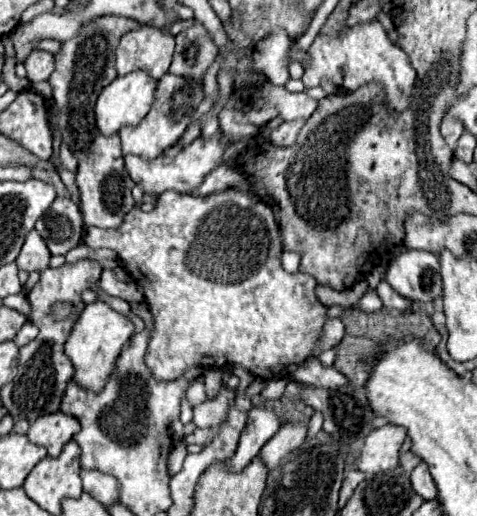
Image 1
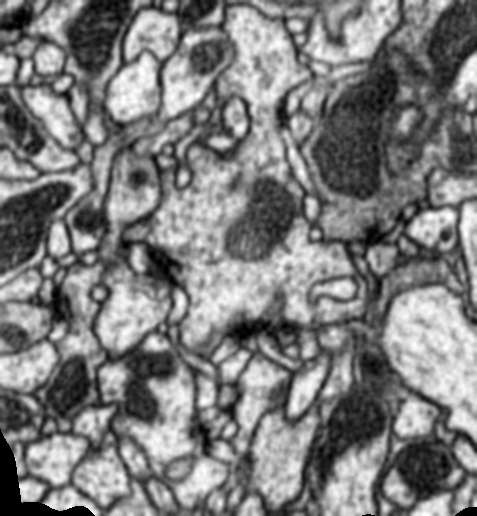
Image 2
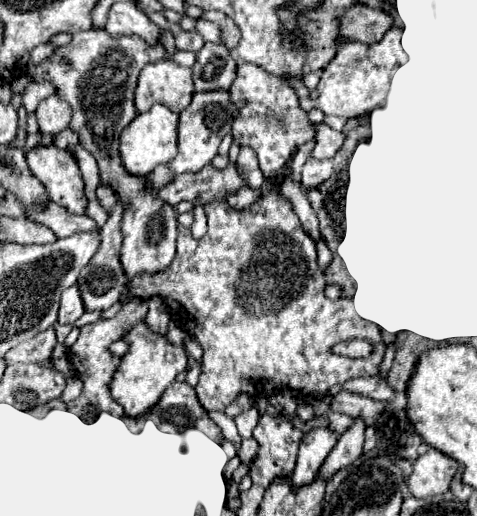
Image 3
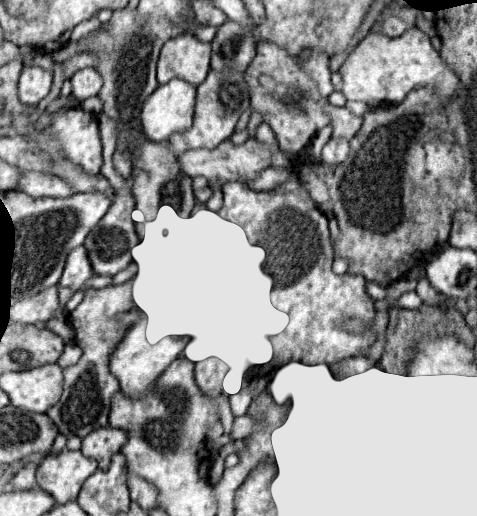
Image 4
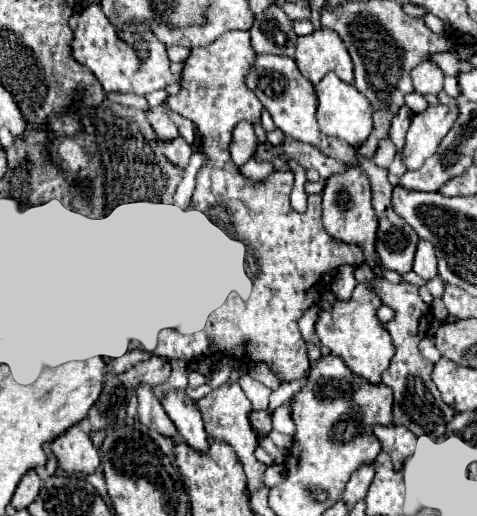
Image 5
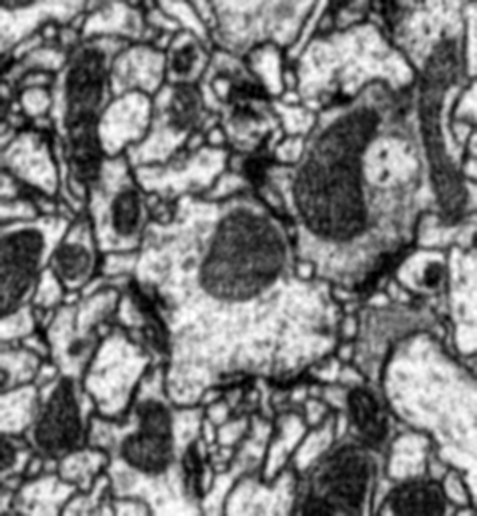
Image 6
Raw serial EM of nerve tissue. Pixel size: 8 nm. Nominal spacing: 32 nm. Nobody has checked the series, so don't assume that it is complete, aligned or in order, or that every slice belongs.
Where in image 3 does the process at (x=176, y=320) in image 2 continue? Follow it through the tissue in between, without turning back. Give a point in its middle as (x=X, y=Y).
(x=192, y=346)

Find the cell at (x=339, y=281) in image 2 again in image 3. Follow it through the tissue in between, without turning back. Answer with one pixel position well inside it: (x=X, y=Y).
(x=355, y=348)

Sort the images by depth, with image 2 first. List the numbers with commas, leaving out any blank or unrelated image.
2, 5, 3, 4, 6, 1

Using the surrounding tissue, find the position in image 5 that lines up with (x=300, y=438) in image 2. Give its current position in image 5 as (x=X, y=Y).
(x=192, y=467)

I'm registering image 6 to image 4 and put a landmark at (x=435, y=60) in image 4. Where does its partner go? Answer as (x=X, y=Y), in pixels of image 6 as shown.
(x=386, y=48)

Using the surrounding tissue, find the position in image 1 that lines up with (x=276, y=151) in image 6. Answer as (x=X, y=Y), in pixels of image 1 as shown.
(x=273, y=137)

